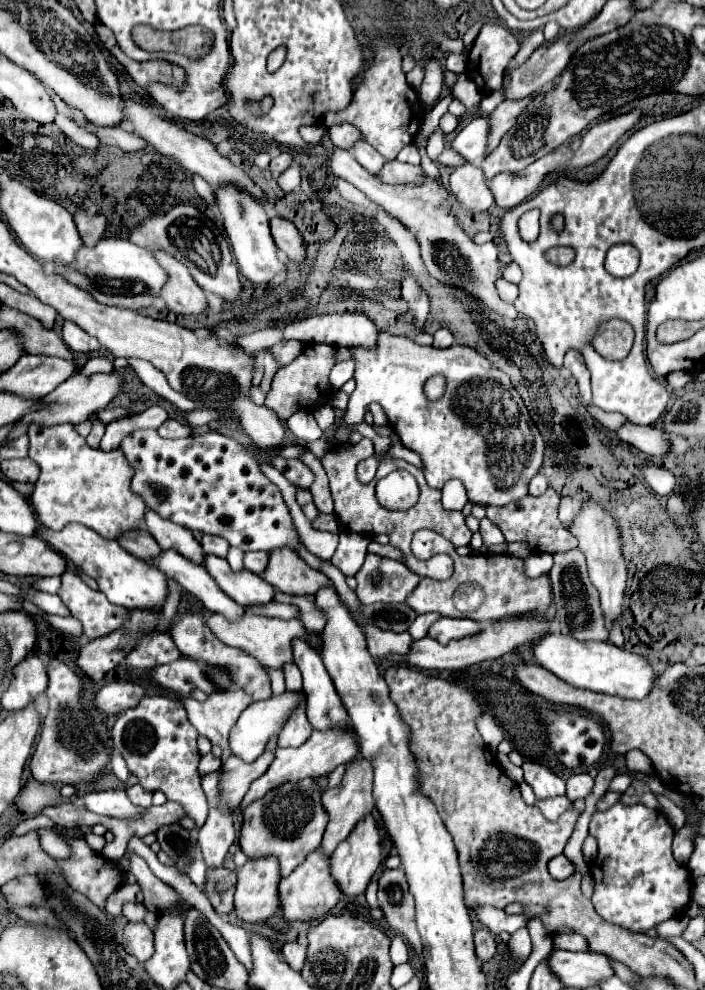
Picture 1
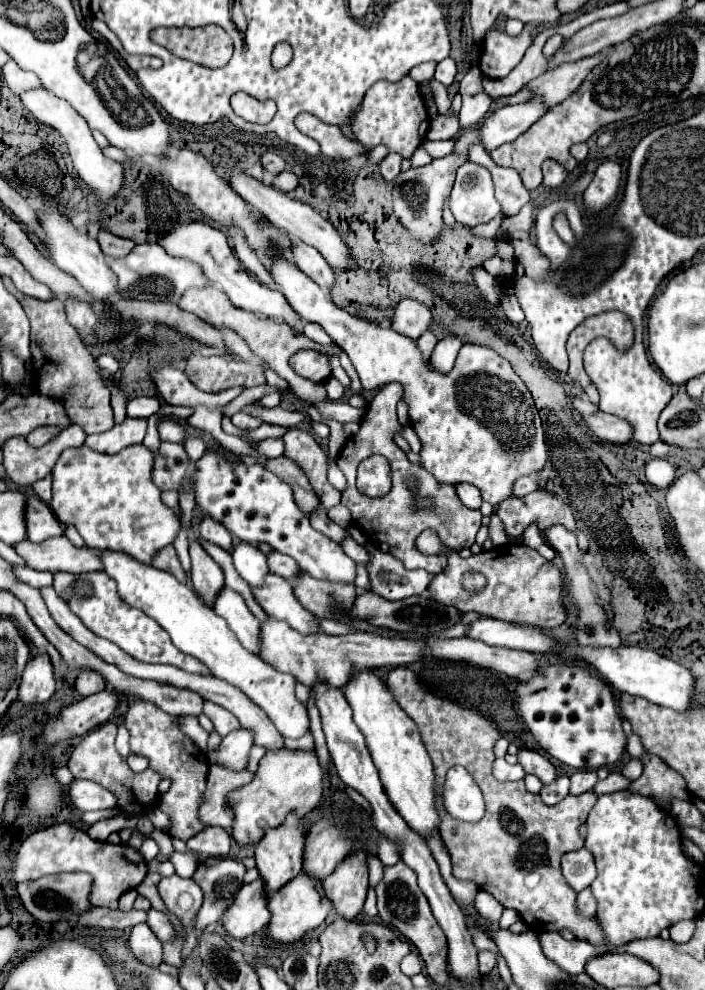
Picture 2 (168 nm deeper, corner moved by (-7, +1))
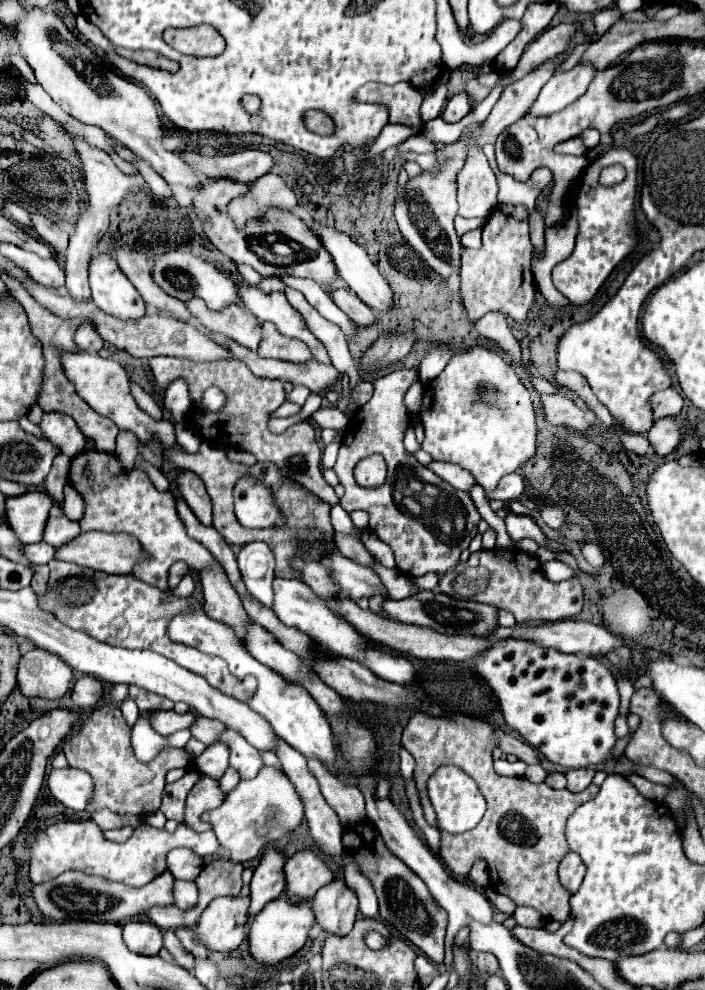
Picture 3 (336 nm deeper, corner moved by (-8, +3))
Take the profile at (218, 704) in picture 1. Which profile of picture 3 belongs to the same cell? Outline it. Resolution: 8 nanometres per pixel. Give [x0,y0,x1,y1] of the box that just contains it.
[128,686,174,712]

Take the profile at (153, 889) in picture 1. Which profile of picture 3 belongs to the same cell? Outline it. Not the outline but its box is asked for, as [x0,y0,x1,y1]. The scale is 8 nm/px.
[174,880,198,910]

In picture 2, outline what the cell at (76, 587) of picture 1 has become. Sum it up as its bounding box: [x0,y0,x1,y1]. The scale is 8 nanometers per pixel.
[53,572,211,674]

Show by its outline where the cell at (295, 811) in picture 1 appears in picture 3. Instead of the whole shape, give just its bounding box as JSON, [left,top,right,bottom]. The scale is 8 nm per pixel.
[250,846,286,918]

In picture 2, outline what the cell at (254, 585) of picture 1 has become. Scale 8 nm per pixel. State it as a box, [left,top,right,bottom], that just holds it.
[253,574,319,634]

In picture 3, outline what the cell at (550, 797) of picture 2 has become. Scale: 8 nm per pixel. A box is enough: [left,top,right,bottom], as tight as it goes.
[546,772,566,790]

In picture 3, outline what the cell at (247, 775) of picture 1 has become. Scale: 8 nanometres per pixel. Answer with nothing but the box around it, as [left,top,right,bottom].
[184,776,226,832]

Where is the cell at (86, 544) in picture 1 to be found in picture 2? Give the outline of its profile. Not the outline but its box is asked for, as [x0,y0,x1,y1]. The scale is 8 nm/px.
[101,552,309,738]

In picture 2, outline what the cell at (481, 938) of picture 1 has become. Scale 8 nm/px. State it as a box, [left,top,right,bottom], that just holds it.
[479,950,495,974]

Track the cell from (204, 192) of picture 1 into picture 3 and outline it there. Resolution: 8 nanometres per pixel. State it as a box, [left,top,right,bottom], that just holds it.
[284,288,358,372]

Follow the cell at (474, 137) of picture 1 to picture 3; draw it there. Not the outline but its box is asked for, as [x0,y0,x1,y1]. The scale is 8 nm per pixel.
[526,64,596,116]

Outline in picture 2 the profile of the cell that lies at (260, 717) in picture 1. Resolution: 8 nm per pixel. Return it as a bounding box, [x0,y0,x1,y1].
[207,728,253,770]

